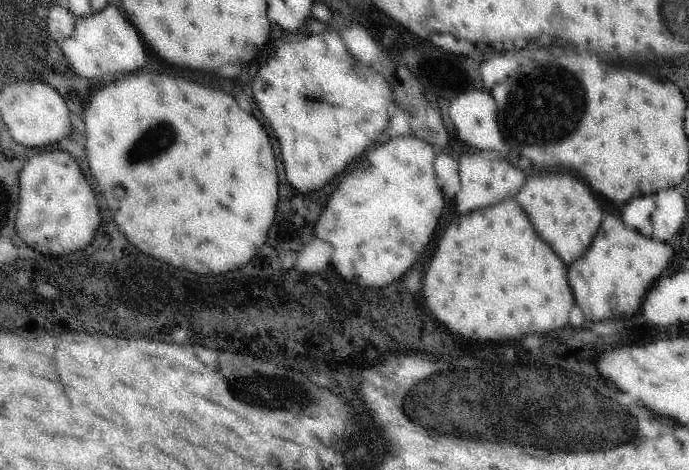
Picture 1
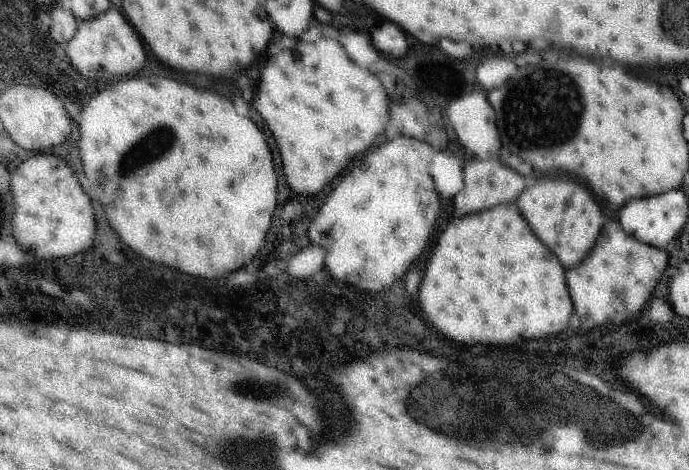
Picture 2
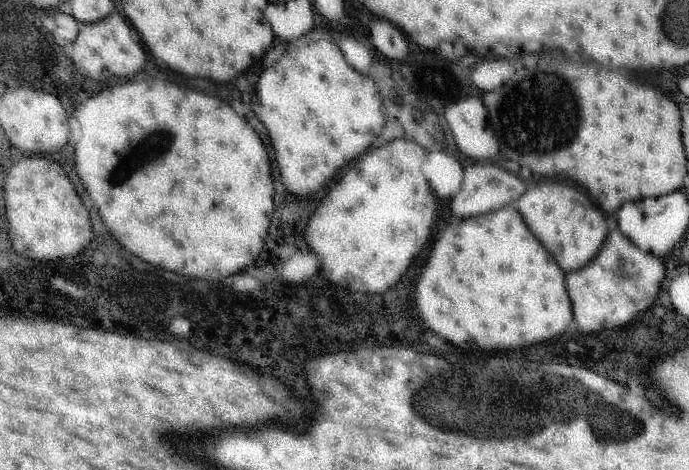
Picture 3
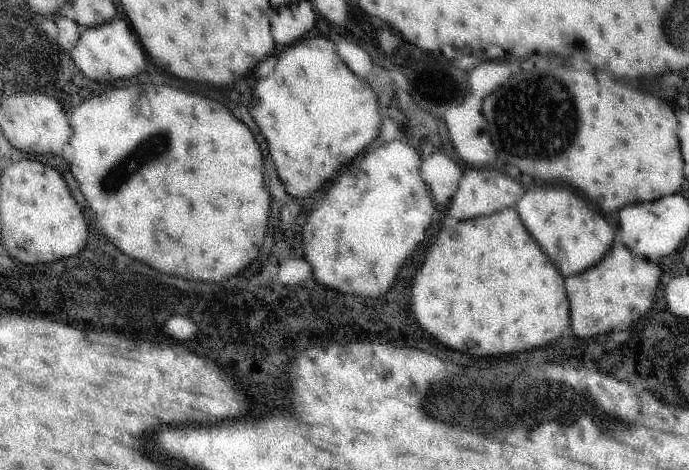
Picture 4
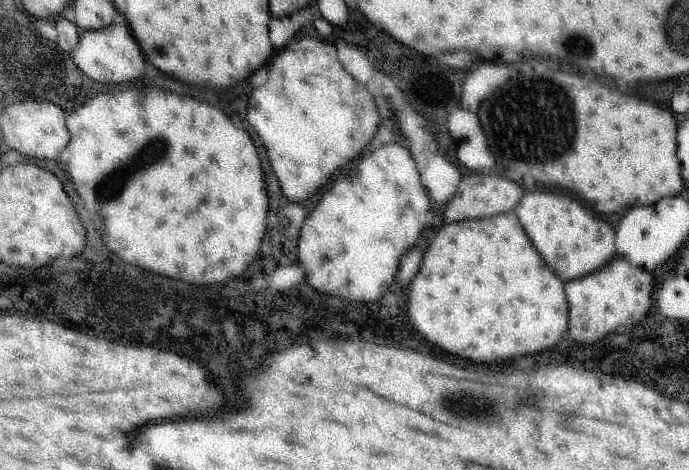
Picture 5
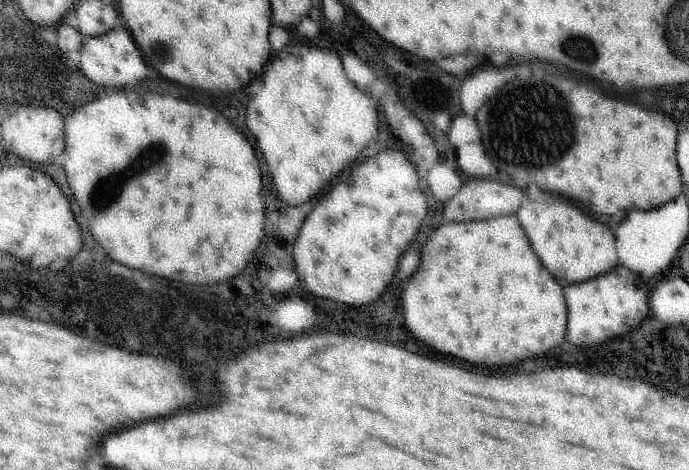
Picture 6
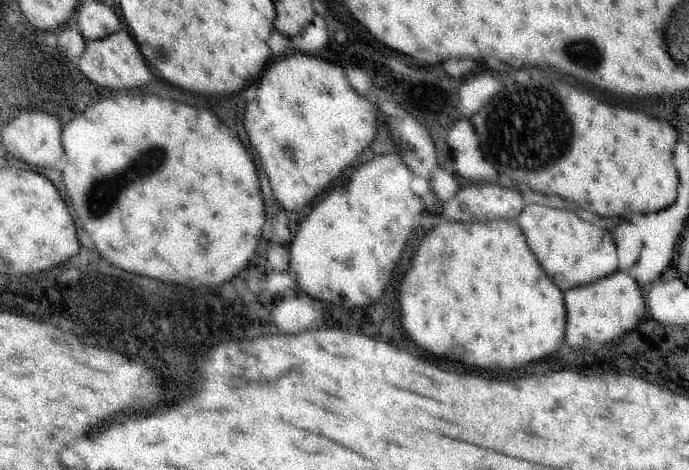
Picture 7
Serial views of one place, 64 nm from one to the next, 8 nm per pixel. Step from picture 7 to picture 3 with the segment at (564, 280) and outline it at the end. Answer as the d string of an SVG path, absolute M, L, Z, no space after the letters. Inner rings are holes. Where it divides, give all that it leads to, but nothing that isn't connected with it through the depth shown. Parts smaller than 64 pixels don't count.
M545 180L543 184L537 184L529 192L525 192L515 204L523 214L531 234L555 258L557 266L563 272L577 272L585 264L589 264L589 260L597 256L607 236L607 226L601 212L589 202L585 194L577 192L569 184Z

